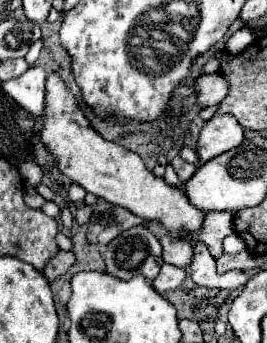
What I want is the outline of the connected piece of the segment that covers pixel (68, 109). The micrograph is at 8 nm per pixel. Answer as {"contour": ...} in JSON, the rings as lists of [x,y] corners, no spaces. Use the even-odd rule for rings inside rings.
{"contour":[[[57,72],[49,74],[47,80],[47,96],[45,96],[45,114],[43,114],[43,128],[41,140],[49,148],[49,152],[57,158],[59,170],[87,192],[127,208],[135,216],[143,218],[145,222],[157,222],[173,236],[183,232],[199,232],[205,222],[205,212],[195,208],[185,194],[185,188],[169,186],[163,178],[149,172],[139,158],[139,154],[103,140],[89,124],[89,120],[81,114],[73,94],[65,88],[63,80]]]}

